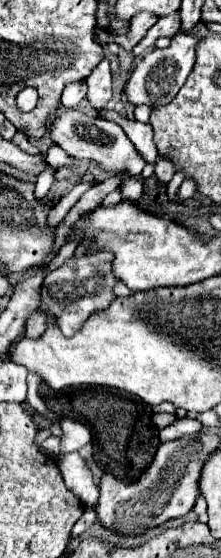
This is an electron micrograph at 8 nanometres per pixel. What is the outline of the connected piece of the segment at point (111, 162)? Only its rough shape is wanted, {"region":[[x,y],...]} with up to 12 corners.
{"region":[[66,110],[50,138],[78,160],[138,176],[146,164],[118,124]]}

